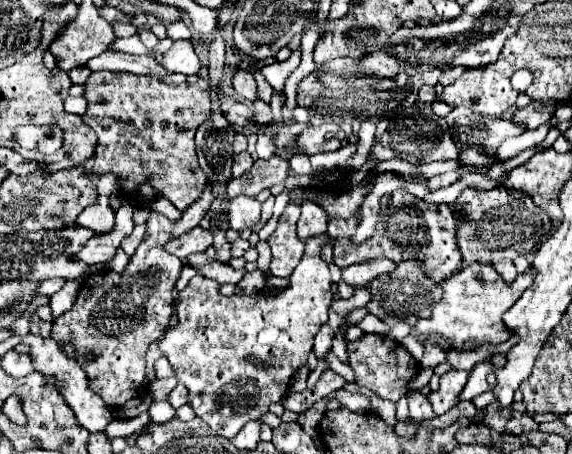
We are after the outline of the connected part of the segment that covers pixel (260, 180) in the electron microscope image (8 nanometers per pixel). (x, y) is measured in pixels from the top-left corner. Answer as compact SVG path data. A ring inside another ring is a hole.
M272 156L268 160L256 160L252 170L240 178L232 178L228 182L228 196L234 198L238 194L256 196L260 190L270 188L286 178L288 162L280 156Z

